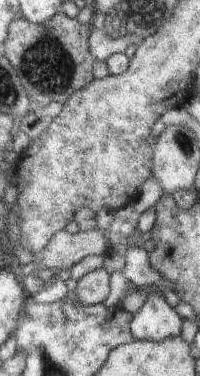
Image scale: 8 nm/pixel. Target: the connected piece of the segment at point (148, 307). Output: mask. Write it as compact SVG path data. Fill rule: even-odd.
M150 293L133 315L130 330L135 340L160 342L172 336L180 336L183 318L158 293Z

